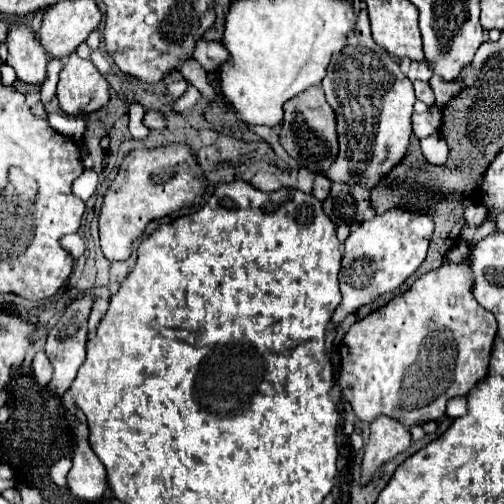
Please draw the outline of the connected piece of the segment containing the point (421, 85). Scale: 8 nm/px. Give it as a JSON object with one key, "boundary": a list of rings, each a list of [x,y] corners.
{"boundary":[[[416,80],[416,82],[414,82],[414,90],[416,90],[416,98],[418,98],[418,100],[426,102],[428,106],[434,104],[434,92],[432,92],[432,88],[430,88],[428,82]]]}

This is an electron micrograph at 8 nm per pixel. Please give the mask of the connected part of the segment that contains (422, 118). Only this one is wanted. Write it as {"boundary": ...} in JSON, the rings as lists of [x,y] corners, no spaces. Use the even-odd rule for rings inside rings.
{"boundary":[[[432,108],[430,114],[414,114],[414,116],[412,116],[414,134],[416,134],[418,138],[426,138],[426,136],[438,132],[440,120],[442,120],[442,114],[440,114],[438,108]]]}

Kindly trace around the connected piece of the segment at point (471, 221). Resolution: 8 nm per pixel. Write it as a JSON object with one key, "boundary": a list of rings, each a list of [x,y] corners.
{"boundary":[[[468,206],[464,212],[464,220],[468,226],[482,226],[486,222],[486,208],[484,206]]]}

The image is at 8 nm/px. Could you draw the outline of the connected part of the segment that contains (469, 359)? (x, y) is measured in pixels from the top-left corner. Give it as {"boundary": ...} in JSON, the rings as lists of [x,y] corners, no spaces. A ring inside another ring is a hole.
{"boundary":[[[468,262],[458,266],[442,264],[438,270],[420,276],[410,292],[396,296],[388,306],[350,326],[340,344],[342,372],[338,386],[342,398],[350,402],[360,422],[370,424],[378,416],[388,416],[406,428],[422,426],[430,420],[442,418],[450,398],[466,396],[486,376],[492,342],[496,338],[496,318],[474,300],[470,280]]]}

